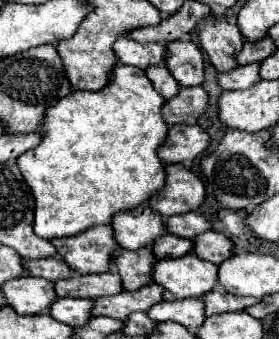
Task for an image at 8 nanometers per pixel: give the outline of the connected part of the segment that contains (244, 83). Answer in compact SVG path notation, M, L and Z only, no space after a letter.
M247 64L247 66L237 66L229 72L219 72L217 74L217 84L223 90L245 90L259 82L259 64Z

